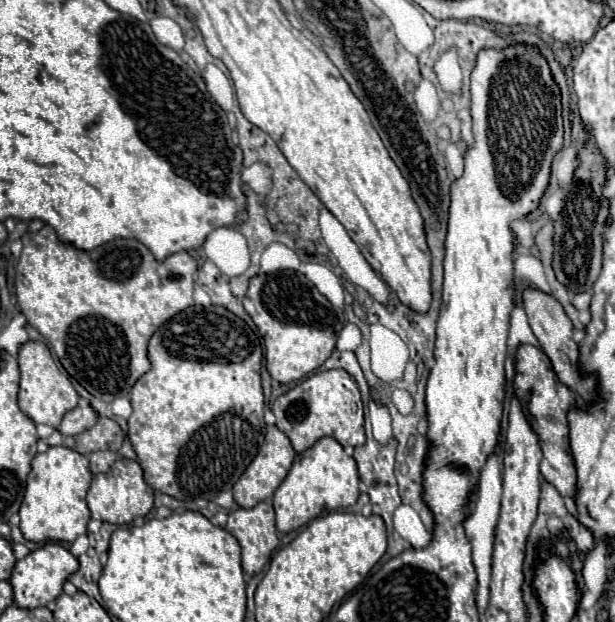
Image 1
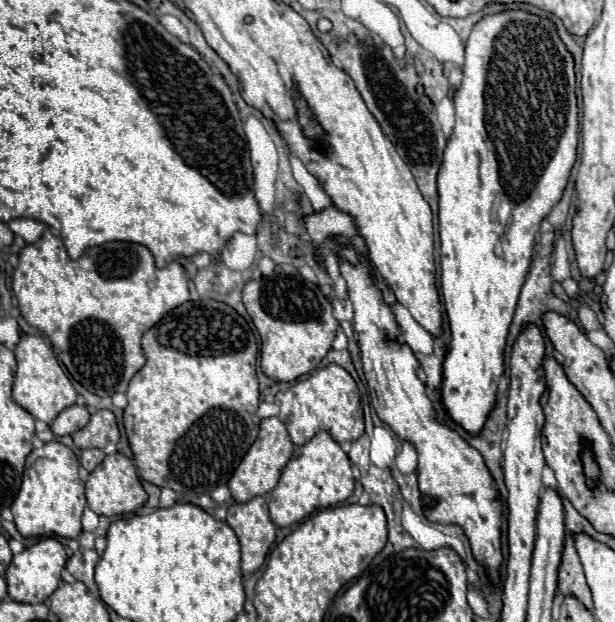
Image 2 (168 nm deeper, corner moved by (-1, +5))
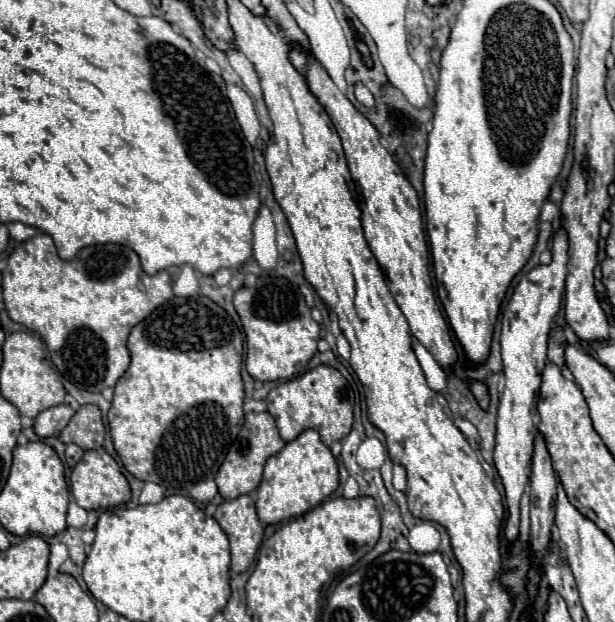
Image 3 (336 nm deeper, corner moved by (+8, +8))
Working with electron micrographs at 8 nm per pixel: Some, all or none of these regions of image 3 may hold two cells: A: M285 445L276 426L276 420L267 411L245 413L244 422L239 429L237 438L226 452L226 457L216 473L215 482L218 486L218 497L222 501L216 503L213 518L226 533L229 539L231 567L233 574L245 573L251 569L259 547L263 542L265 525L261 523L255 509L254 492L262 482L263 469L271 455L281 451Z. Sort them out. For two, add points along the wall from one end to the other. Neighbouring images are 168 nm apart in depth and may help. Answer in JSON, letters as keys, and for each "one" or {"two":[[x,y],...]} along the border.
{"A":{"two":[[253,495],[245,493],[240,494],[236,498],[222,500]]}}

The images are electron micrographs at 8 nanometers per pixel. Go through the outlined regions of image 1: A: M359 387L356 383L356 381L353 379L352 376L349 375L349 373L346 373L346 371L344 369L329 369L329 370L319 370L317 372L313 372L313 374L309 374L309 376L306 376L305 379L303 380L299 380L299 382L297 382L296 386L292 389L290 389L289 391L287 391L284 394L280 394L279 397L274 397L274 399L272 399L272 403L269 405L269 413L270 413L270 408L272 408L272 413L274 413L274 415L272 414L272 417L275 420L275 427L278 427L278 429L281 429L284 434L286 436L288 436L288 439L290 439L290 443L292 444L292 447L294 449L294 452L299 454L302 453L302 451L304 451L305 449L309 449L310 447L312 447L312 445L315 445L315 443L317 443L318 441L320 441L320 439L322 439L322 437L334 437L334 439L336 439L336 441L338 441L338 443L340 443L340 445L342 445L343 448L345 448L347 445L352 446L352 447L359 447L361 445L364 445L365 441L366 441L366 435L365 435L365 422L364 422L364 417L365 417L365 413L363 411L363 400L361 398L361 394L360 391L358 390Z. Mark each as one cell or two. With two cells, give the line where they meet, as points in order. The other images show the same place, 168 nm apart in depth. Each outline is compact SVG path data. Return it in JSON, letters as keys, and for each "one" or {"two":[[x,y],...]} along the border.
{"A":"one"}

